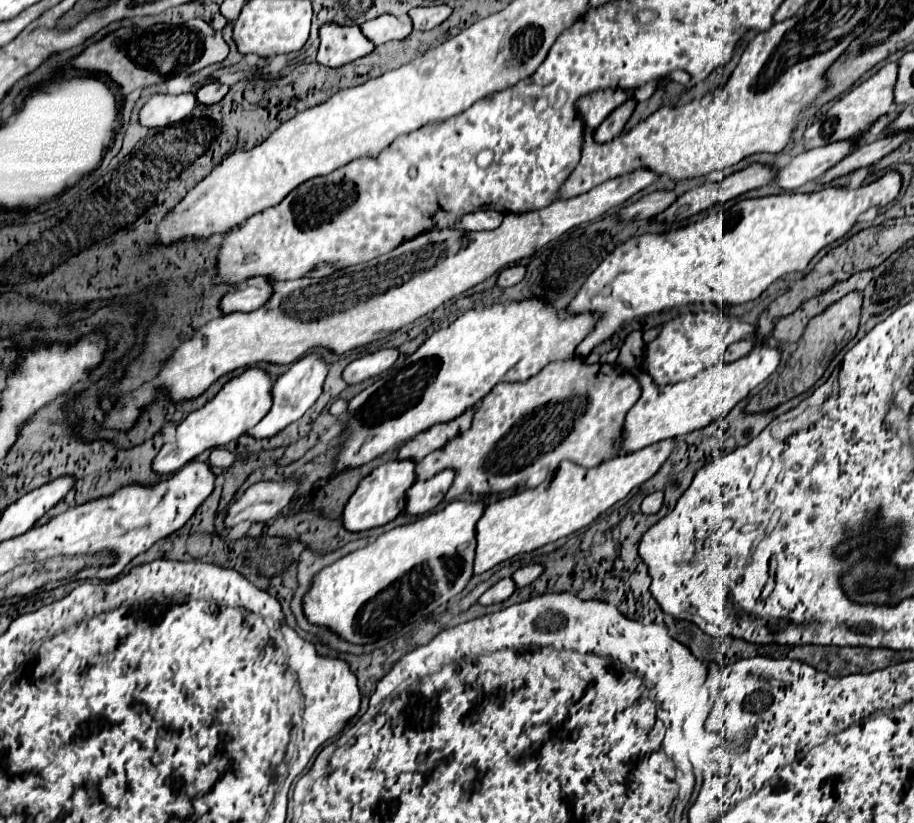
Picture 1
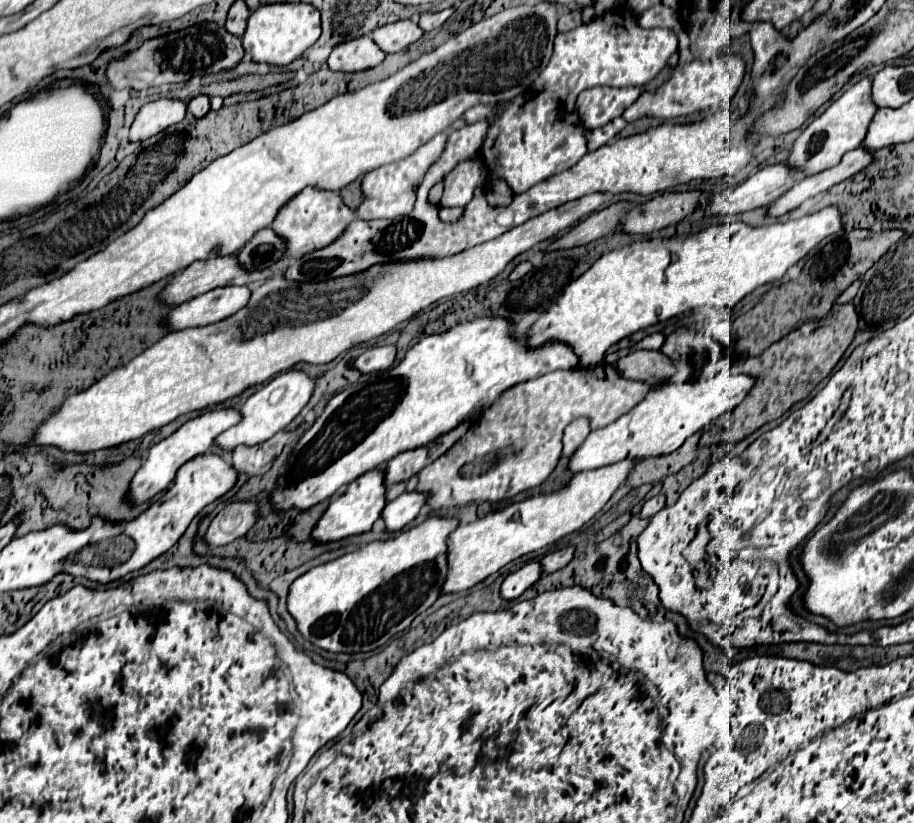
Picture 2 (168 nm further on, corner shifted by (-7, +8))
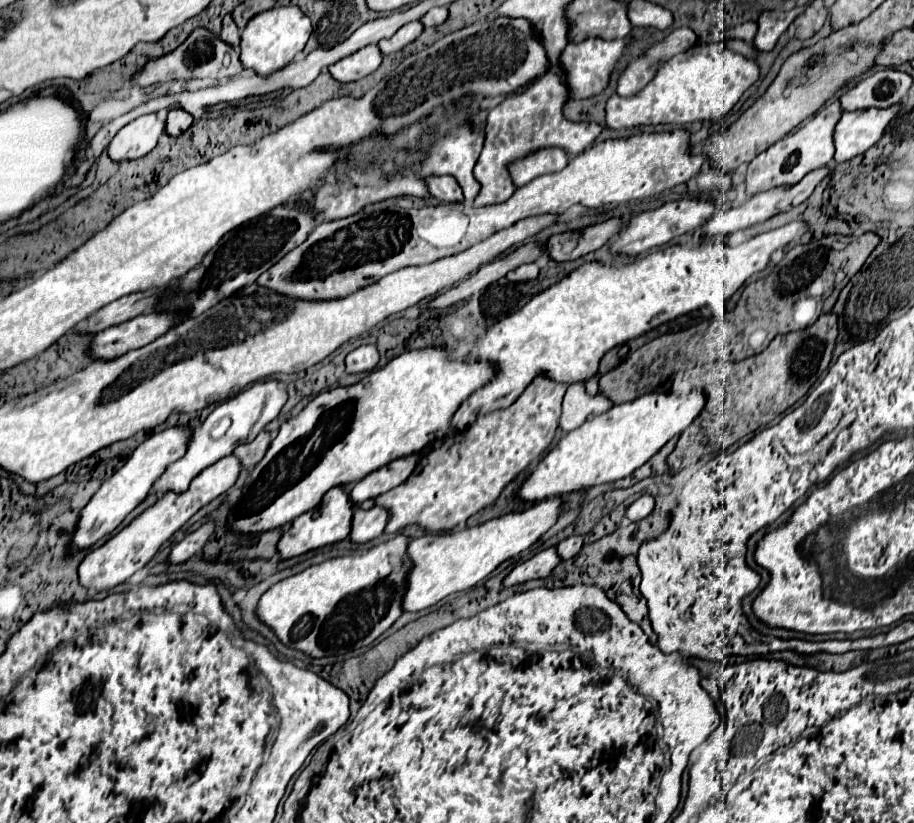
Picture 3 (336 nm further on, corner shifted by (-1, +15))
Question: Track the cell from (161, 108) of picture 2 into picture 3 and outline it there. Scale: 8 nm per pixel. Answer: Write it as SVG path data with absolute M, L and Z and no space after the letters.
M157 114L139 116L115 134L115 138L109 144L109 156L119 162L125 158L145 156L153 150L163 130L165 120L159 120Z

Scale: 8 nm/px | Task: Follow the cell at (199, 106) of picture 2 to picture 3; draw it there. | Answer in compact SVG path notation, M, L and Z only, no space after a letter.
M173 108L167 116L167 126L165 132L171 136L179 136L181 132L185 132L189 126L193 124L193 116L181 108Z

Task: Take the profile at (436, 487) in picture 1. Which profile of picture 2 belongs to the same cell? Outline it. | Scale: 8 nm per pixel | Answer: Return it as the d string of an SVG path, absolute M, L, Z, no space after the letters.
M417 491L399 495L395 501L387 503L381 513L381 517L385 521L385 529L389 533L399 531L401 527L405 527L409 521L413 521L417 517L421 507L423 507L423 495L419 495Z

